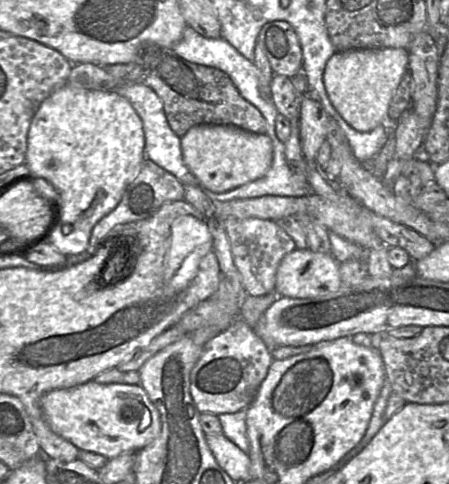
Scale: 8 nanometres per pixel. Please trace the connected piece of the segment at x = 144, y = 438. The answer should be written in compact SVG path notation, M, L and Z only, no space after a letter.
M90 380L45 393L40 406L46 422L56 434L78 449L98 453L108 459L141 450L161 432L159 411L140 384L100 384Z

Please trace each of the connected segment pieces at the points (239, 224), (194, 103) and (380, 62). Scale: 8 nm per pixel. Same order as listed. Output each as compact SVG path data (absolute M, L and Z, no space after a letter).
M227 217L223 220L223 227L247 294L264 296L271 293L275 288L276 273L281 260L296 248L293 239L274 220Z
M143 42L134 61L105 66L105 70L119 86L146 85L161 99L167 121L174 133L182 138L199 124L234 125L243 130L265 134L267 122L260 111L245 100L223 71L189 62L173 49L153 42Z
M404 48L336 51L327 61L323 81L331 103L353 129L370 132L383 125L390 136L396 122L389 122L389 104L408 69L408 50Z

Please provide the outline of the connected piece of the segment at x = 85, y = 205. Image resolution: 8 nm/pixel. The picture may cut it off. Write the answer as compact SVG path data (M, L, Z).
M69 85L47 97L31 121L24 162L30 171L24 175L46 184L52 191L54 221L47 242L66 256L85 251L94 225L118 205L125 188L134 180L145 159L143 124L126 98L116 92Z

